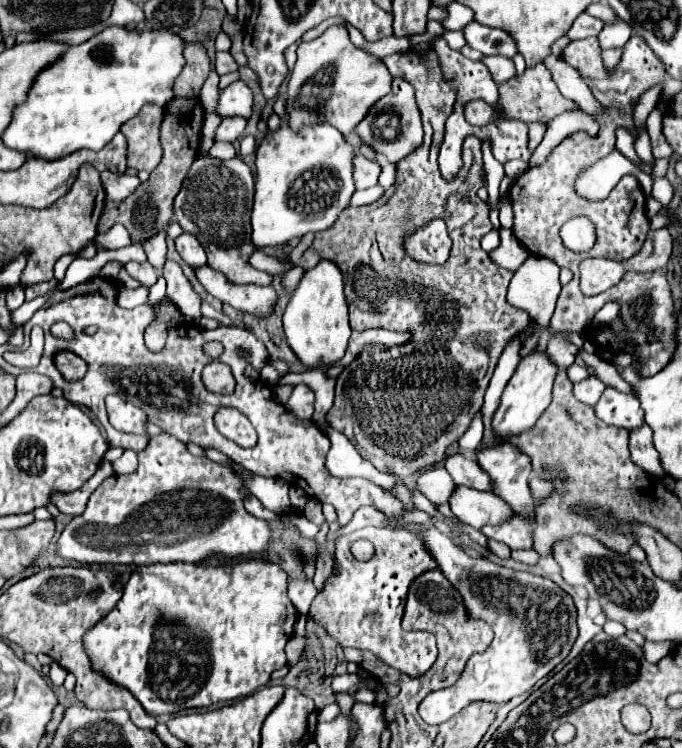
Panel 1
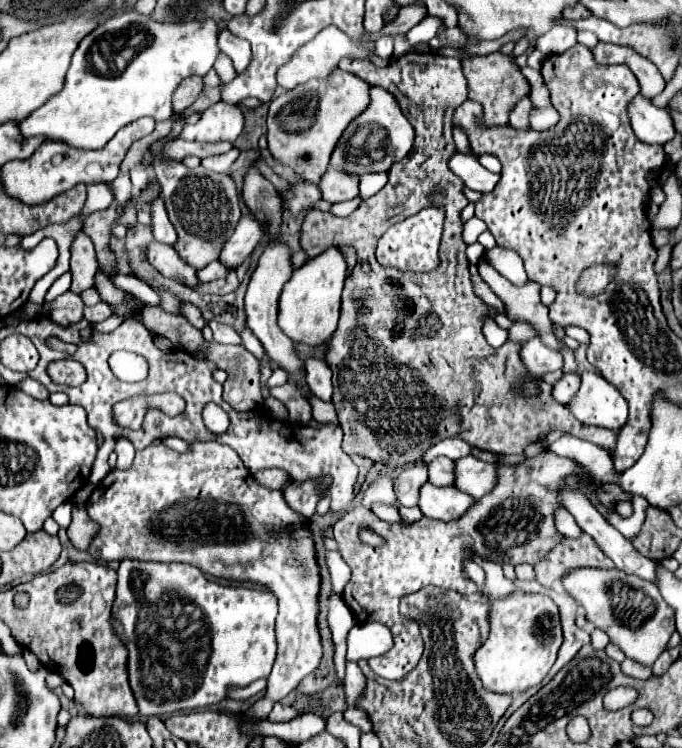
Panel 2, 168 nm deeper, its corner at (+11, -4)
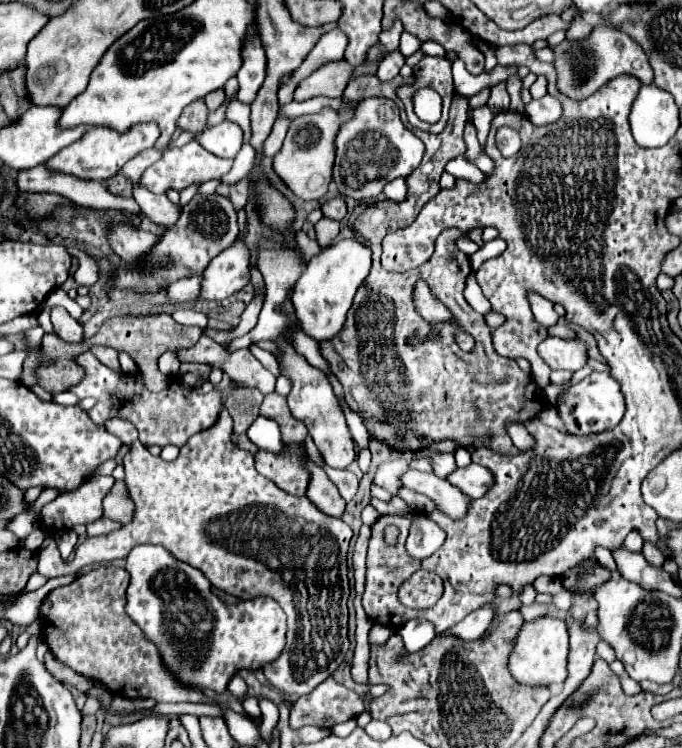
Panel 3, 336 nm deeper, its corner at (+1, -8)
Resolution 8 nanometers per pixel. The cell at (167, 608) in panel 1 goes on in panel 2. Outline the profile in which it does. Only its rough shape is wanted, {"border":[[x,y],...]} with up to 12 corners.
{"border":[[121,561],[139,715],[269,677],[277,597]]}

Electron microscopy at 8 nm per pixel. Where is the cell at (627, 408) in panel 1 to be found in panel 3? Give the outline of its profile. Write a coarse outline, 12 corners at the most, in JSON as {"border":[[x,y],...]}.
{"border":[[593,371],[557,407],[571,435],[619,425],[625,397],[609,373]]}

